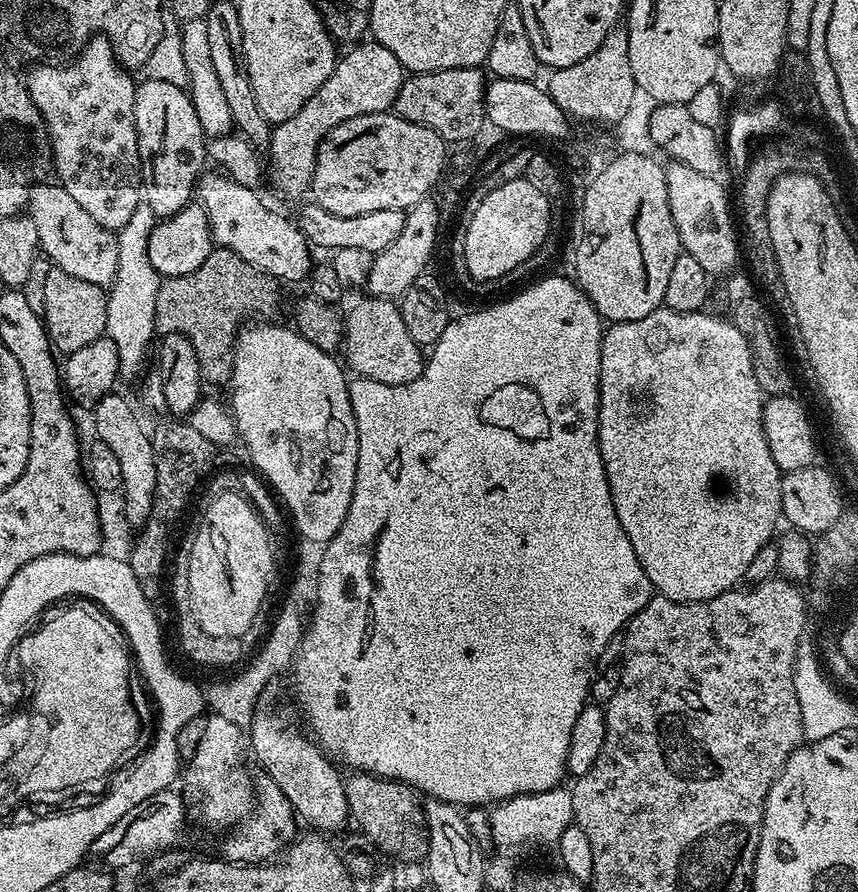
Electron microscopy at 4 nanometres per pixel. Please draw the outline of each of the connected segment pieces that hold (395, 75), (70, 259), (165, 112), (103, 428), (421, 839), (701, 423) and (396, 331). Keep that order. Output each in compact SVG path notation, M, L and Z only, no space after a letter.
M375 42L357 43L349 47L348 52L339 57L326 82L314 90L310 102L294 114L294 118L286 118L286 122L272 128L272 137L268 139L266 155L266 176L284 196L300 196L312 186L312 175L316 165L318 146L342 122L350 122L350 118L358 118L362 114L378 114L387 112L395 105L398 90L402 90L402 82L406 79L406 69L386 50L386 46Z
M33 183L26 209L38 229L40 252L47 256L57 268L66 270L66 274L74 274L74 278L82 278L82 282L111 285L116 279L118 270L118 246L115 235L109 229L98 226L70 194L60 187L59 183Z
M145 79L136 89L136 133L138 134L138 154L140 155L140 183L142 200L154 210L158 218L178 214L188 204L193 203L198 181L204 167L204 143L206 137L198 114L194 114L194 102L184 88L170 82Z
M113 390L98 401L95 408L91 409L92 424L96 427L95 439L106 442L110 450L118 457L122 470L122 486L120 492L125 500L125 518L132 530L143 528L152 513L152 503L156 497L156 459L154 446L149 429L144 429L142 421L136 417L132 404L124 396L119 396L119 391Z
M353 771L344 776L350 820L377 853L385 852L404 864L423 861L428 848L428 828L421 793L397 780L382 780L369 772Z
M663 306L656 312L646 314L646 318L638 318L634 322L622 322L612 324L604 333L602 342L602 366L600 367L600 413L598 414L598 442L600 443L600 453L602 462L606 470L606 478L610 486L610 494L614 502L614 510L618 514L618 522L622 522L622 530L626 530L626 538L630 538L630 546L634 546L634 554L638 554L638 562L642 562L642 570L646 570L646 578L650 578L653 589L659 595L670 598L674 602L702 602L714 598L723 592L729 592L731 588L737 587L744 580L746 570L750 570L750 561L773 539L776 532L776 523L781 523L783 510L782 502L782 473L778 462L774 462L774 454L770 454L770 446L766 442L764 433L764 401L766 393L758 386L758 378L754 378L754 366L752 365L752 355L750 346L746 338L737 330L735 323L731 319L723 320L720 316L711 316L708 310L699 312L675 312Z
M383 296L363 298L346 312L342 352L348 355L347 367L356 371L357 377L382 382L405 384L414 382L422 374L426 363L425 353L418 342L406 330L397 301Z

